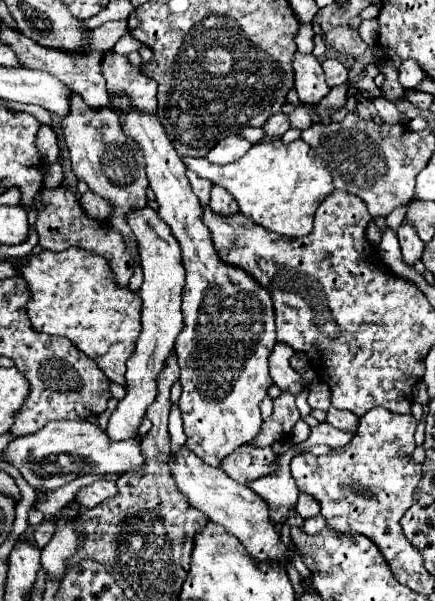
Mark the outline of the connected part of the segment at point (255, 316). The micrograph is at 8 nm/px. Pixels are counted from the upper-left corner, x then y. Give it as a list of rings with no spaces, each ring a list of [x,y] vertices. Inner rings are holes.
[[[110,96],[110,108],[114,108],[114,112],[118,114],[122,132],[126,132],[126,136],[130,136],[142,148],[146,162],[146,176],[160,206],[158,214],[172,228],[182,248],[182,266],[186,268],[186,286],[182,290],[184,330],[178,334],[174,348],[178,356],[180,382],[182,382],[182,396],[178,404],[184,420],[186,446],[206,464],[218,466],[220,460],[232,454],[238,446],[252,442],[262,426],[260,402],[268,396],[268,388],[274,384],[270,380],[270,368],[268,368],[268,358],[276,344],[272,296],[246,270],[234,268],[232,264],[222,262],[222,258],[218,256],[214,242],[210,240],[210,230],[202,222],[202,204],[194,196],[190,182],[186,178],[186,166],[178,156],[178,152],[174,152],[174,146],[170,144],[158,116],[154,112],[150,114],[150,112],[142,112],[140,108],[134,108],[128,96]]]

